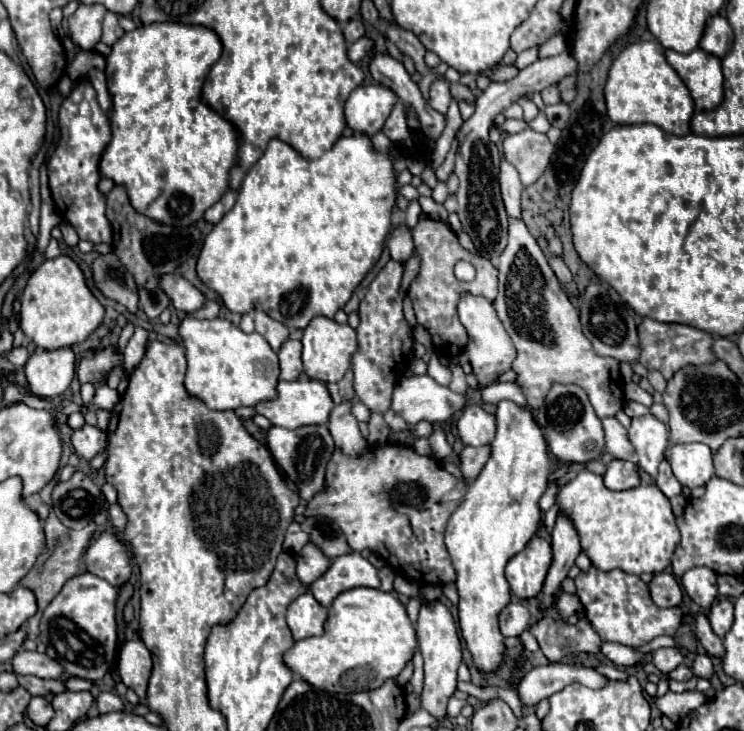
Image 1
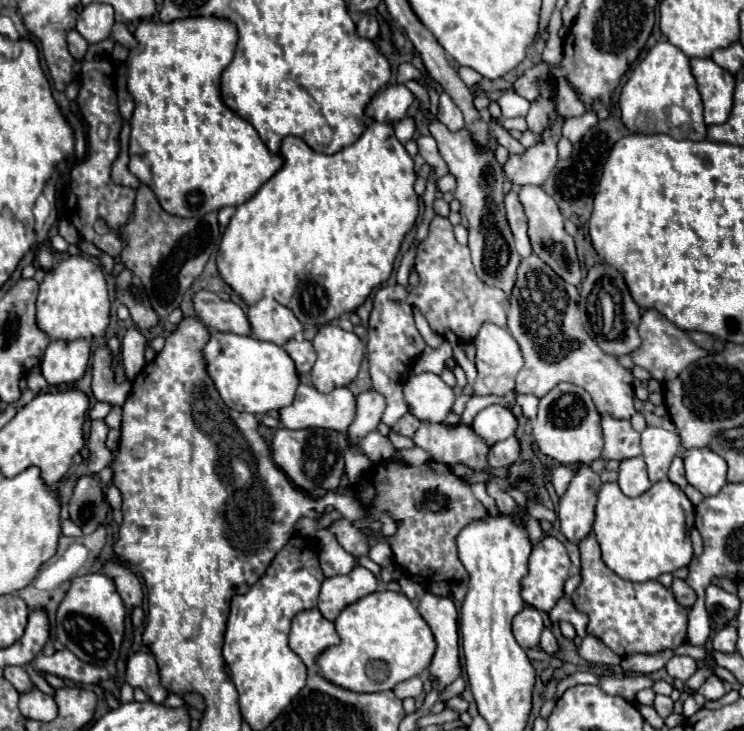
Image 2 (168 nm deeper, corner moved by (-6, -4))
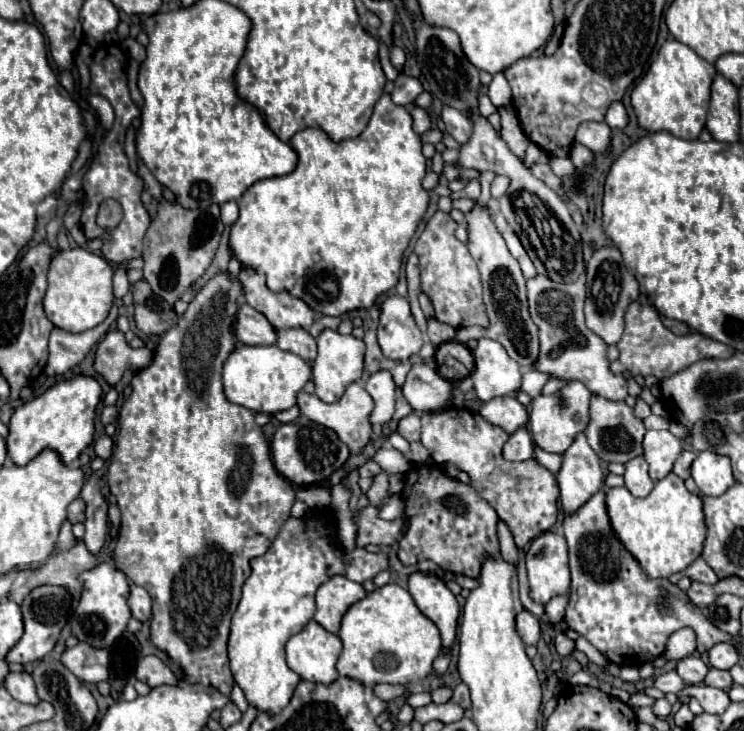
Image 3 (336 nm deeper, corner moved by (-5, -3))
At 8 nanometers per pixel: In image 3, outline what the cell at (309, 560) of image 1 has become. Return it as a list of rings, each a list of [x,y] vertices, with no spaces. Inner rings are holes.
[[[355,548],[353,554],[345,554],[347,572],[345,576],[353,582],[373,580],[381,570],[389,570],[389,554],[385,550],[367,552],[365,548]]]

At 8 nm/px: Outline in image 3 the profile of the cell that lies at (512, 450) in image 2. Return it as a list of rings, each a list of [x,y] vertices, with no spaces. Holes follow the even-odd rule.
[[[521,426],[515,434],[509,436],[503,448],[503,456],[507,460],[529,460],[533,456],[533,440],[525,426]]]

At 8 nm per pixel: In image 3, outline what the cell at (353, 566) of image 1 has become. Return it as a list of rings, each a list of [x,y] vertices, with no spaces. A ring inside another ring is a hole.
[[[333,576],[317,590],[315,622],[321,624],[327,632],[337,634],[343,614],[361,598],[365,598],[365,590],[361,584],[351,582],[345,576]]]

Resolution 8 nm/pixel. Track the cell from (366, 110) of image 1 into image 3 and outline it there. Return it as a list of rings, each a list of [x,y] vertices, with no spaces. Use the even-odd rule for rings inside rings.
[[[403,74],[403,78],[399,76],[399,78],[395,80],[395,88],[393,88],[393,92],[391,92],[391,98],[393,98],[395,104],[409,106],[409,104],[415,102],[415,98],[417,98],[421,92],[423,92],[423,84],[421,84],[417,78]]]

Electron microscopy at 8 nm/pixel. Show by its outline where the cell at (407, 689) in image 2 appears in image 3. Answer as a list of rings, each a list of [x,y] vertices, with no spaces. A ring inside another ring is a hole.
[[[377,684],[373,690],[385,702],[395,700],[395,698],[399,698],[399,696],[405,694],[405,686],[393,686],[393,684]]]

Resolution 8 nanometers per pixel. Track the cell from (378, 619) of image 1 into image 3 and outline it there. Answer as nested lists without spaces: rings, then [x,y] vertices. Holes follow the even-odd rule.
[[[387,584],[371,594],[367,594],[363,600],[355,602],[343,616],[339,638],[343,642],[343,652],[337,662],[337,670],[341,676],[359,680],[365,686],[375,684],[407,684],[425,678],[433,670],[433,660],[441,654],[441,634],[439,628],[417,608],[411,594],[401,588],[399,584]]]

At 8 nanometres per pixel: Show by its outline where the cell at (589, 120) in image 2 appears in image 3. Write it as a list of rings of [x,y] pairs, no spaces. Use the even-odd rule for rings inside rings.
[[[583,122],[577,128],[575,140],[587,146],[591,152],[603,154],[611,144],[611,128],[605,122]]]

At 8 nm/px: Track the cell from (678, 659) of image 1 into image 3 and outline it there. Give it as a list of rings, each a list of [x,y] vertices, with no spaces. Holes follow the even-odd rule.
[[[687,656],[677,662],[677,674],[687,684],[701,684],[703,678],[707,676],[707,670],[709,670],[709,666],[699,656]]]

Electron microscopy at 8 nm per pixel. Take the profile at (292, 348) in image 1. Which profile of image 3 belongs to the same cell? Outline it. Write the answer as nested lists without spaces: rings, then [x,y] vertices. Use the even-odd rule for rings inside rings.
[[[283,328],[277,332],[277,346],[281,350],[293,352],[307,362],[313,362],[317,356],[315,338],[303,328]]]

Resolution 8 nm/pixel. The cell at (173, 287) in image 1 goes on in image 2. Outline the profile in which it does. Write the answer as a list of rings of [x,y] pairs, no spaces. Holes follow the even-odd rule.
[[[198,291],[192,299],[198,319],[216,331],[230,331],[238,335],[250,335],[250,323],[240,305],[222,301],[212,291]]]

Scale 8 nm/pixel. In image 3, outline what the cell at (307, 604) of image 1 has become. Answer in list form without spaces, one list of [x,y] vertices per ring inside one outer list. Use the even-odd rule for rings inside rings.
[[[315,620],[287,642],[287,664],[303,680],[329,686],[339,678],[335,668],[341,654],[339,636],[321,628]]]

